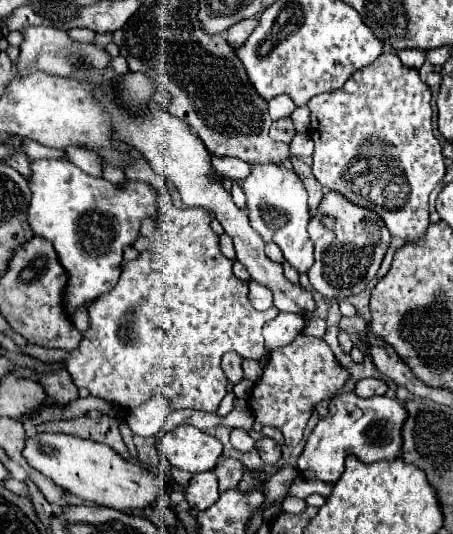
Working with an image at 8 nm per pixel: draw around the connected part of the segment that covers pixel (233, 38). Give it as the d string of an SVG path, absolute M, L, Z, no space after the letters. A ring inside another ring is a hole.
M250 18L250 20L244 20L244 22L238 22L236 26L232 26L232 30L226 32L226 40L232 48L240 48L248 36L252 34L252 30L258 26L258 18Z

